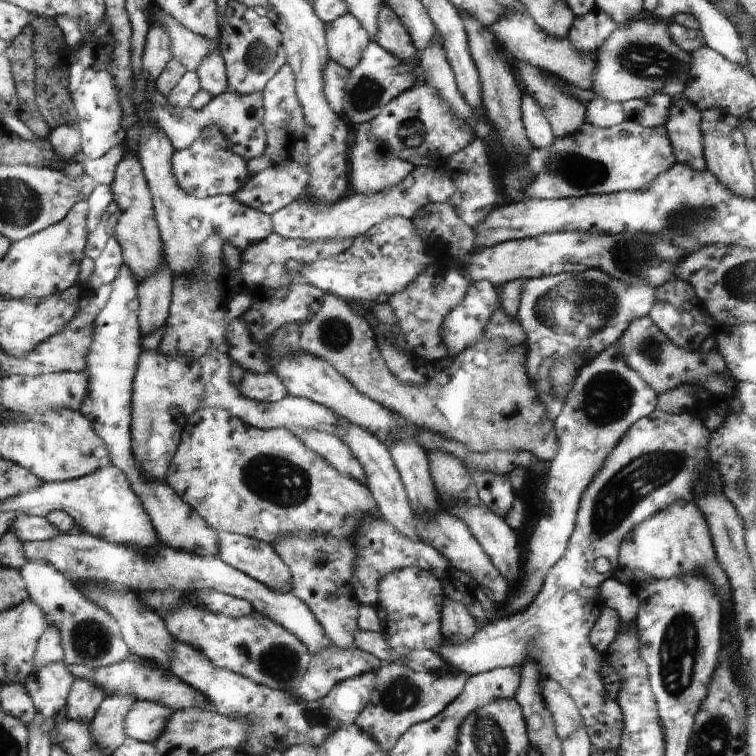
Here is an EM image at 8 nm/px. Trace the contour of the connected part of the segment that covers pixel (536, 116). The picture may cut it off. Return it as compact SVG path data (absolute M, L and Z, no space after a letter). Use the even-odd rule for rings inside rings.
M528 94L523 99L524 122L529 140L533 143L534 149L546 149L550 147L555 137L552 136L552 128L541 110L540 104Z

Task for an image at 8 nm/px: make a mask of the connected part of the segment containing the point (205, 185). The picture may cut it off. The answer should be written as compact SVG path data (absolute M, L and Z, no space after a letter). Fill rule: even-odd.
M215 125L202 130L200 138L188 146L186 150L174 152L174 170L178 170L180 189L188 195L204 199L215 195L228 195L238 192L242 184L248 180L246 160L234 154L228 146L229 140Z

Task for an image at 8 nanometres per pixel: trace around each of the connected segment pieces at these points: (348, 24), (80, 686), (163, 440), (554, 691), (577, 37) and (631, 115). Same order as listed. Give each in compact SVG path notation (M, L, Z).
M348 11L325 24L325 36L329 58L348 71L358 65L361 55L372 42L368 31Z
M88 679L74 680L68 697L66 717L74 721L92 722L105 701L105 690Z
M158 348L155 350L148 350L148 351L142 350L141 361L138 362L137 377L134 378L134 453L133 454L134 456L138 454L138 462L142 462L142 470L146 470L146 474L148 474L148 476L144 476L144 474L141 474L143 477L148 477L149 479L152 478L156 478L156 479L164 478L164 480L168 479L168 476L166 476L166 472L168 472L168 462L172 460L172 456L174 456L174 452L178 450L178 442L180 442L180 434L182 434L182 430L184 430L184 428L187 428L190 418L192 418L193 415L197 413L198 408L200 408L200 406L202 406L203 404L202 400L204 400L204 396L206 396L206 390L204 390L204 386L206 386L206 382L203 378L202 364L200 364L200 360L196 360L196 358L193 357L192 355L176 355L175 357L173 357L172 355L168 355L167 353L163 353Z
M548 678L542 679L541 694L556 724L556 732L560 739L567 738L574 730L583 726L578 708L560 684Z
M595 9L587 13L584 17L576 18L570 30L568 40L577 52L594 56L600 49L600 46L602 46L602 44L614 33L616 28L618 28L618 26L604 14L604 12Z
M655 93L653 97L625 101L622 107L627 111L629 121L654 129L666 125L673 104L674 98L665 93Z

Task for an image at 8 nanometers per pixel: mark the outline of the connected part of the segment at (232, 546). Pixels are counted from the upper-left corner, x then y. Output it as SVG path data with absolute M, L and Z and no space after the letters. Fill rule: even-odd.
M217 532L217 552L215 556L225 564L249 575L257 582L281 593L291 590L291 575L286 564L277 556L274 546L237 533Z

